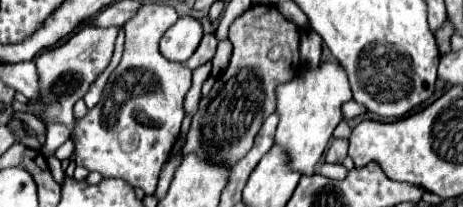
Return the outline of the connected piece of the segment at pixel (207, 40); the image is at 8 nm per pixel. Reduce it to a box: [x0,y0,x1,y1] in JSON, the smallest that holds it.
[185,34,217,70]

